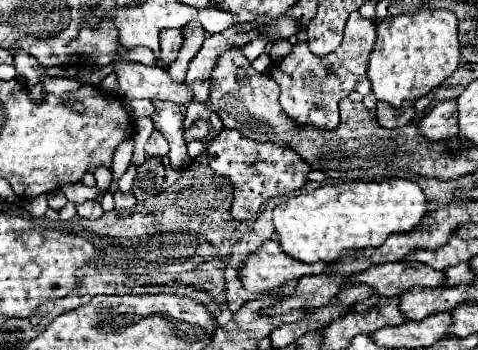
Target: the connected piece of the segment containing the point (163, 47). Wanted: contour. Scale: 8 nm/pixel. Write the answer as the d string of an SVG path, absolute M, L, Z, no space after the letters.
M178 29L160 31L160 61L164 63L164 67L176 59L180 45L182 45L182 35Z

